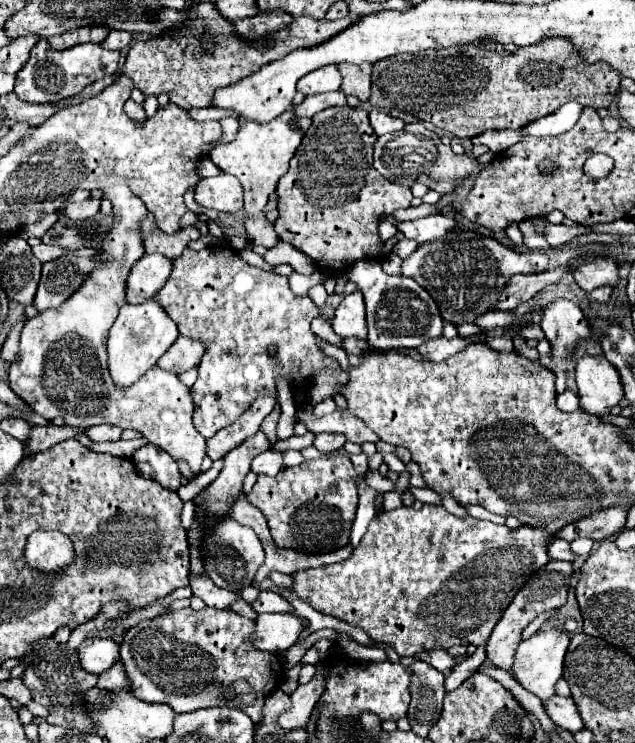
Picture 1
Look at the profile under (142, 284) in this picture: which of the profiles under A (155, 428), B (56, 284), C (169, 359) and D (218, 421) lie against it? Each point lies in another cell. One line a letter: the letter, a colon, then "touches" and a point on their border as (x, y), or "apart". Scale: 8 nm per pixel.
A: touches (128, 276)
B: apart
C: apart
D: touches (166, 279)

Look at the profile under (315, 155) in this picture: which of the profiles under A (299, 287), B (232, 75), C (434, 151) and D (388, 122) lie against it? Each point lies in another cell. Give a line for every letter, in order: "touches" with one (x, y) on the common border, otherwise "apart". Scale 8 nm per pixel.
A: touches (322, 271)
B: apart
C: touches (380, 172)
D: touches (371, 125)

